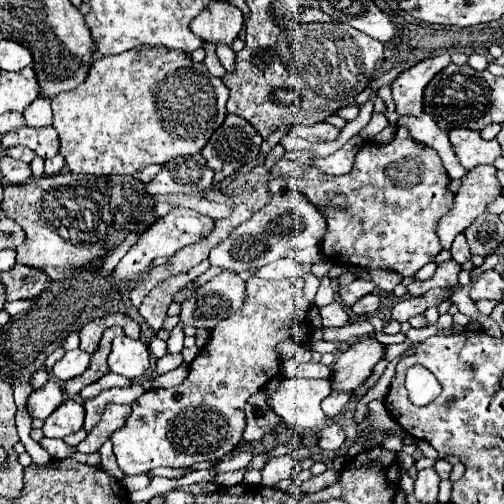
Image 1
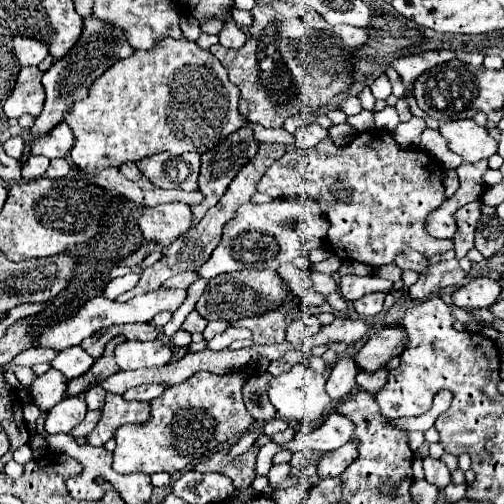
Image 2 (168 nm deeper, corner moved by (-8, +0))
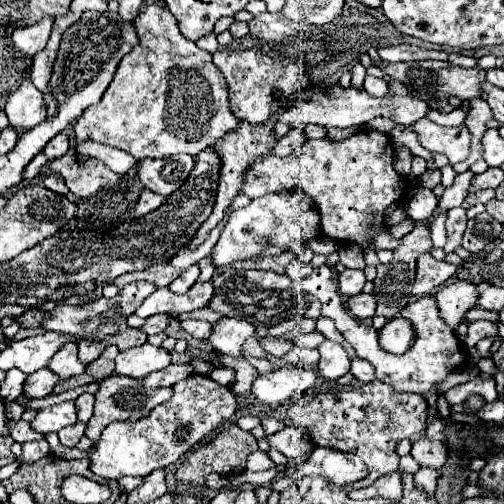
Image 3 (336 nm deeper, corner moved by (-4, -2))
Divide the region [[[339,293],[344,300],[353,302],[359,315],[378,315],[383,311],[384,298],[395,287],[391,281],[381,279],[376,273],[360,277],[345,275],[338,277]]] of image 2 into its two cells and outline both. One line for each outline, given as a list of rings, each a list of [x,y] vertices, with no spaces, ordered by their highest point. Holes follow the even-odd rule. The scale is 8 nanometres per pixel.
[[[376,273],[365,277],[345,275],[345,277],[338,277],[338,282],[339,293],[348,302],[356,301],[369,293],[383,291],[387,294],[391,288],[395,287],[391,281],[381,279]]]
[[[383,291],[364,295],[364,297],[360,297],[360,299],[353,301],[354,309],[359,315],[366,315],[366,317],[378,315],[383,311],[384,298],[386,295],[387,294],[383,293]]]

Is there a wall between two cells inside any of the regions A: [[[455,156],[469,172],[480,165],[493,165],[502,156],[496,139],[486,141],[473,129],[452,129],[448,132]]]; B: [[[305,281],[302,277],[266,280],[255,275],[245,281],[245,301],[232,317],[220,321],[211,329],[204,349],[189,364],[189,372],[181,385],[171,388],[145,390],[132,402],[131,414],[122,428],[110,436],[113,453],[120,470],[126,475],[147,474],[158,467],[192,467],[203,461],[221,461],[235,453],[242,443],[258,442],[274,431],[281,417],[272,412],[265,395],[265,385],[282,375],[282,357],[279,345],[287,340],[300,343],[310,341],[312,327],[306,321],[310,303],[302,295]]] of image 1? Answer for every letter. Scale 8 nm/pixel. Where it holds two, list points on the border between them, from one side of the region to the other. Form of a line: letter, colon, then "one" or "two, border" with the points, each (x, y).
A: one
B: two, border (264, 388), (260, 388), (243, 406), (246, 421), (242, 434), (243, 442)

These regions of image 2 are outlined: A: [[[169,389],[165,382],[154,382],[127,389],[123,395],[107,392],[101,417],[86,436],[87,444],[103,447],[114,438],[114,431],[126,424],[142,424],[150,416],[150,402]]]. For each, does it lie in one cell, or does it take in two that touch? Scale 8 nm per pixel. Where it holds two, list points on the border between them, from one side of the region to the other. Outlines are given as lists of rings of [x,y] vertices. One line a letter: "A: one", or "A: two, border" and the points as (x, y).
A: two, border (123, 395), (128, 400), (135, 399), (149, 402)

